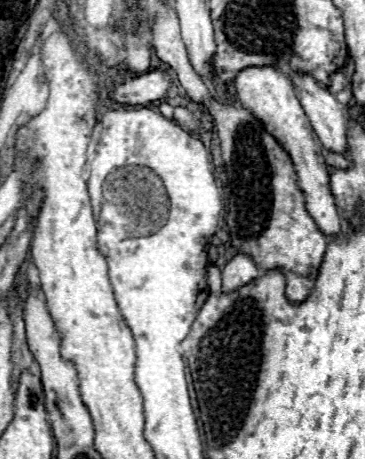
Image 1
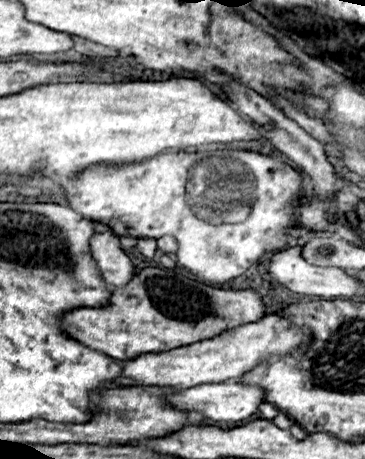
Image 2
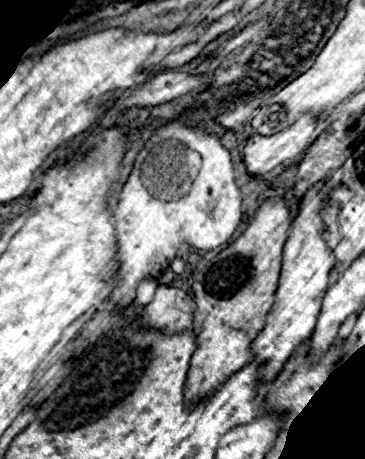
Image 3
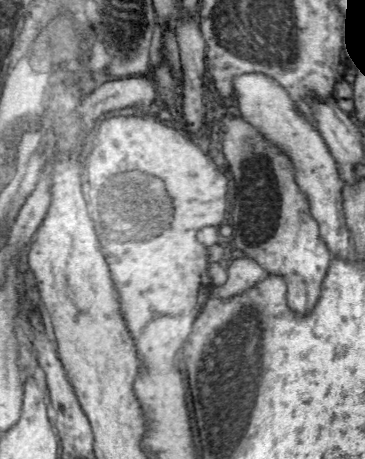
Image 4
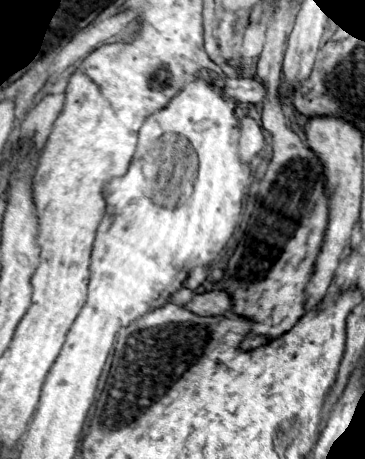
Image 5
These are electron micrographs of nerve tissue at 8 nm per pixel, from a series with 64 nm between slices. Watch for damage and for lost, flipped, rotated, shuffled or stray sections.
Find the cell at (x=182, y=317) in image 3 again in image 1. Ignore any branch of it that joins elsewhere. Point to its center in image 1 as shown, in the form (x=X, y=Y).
(x=242, y=269)

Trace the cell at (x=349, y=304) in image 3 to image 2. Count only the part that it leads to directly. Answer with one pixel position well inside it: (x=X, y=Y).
(x=231, y=402)

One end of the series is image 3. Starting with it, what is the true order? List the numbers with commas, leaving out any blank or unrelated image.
3, 2, 4, 1, 5

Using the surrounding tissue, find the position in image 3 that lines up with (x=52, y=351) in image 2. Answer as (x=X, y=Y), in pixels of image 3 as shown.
(x=219, y=398)

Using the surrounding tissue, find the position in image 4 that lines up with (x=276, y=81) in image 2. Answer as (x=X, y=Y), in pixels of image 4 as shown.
(x=16, y=177)

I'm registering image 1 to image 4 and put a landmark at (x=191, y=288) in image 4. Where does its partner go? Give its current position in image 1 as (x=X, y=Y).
(x=187, y=293)

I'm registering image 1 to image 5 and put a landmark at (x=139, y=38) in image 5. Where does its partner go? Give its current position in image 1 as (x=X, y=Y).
(x=44, y=95)

